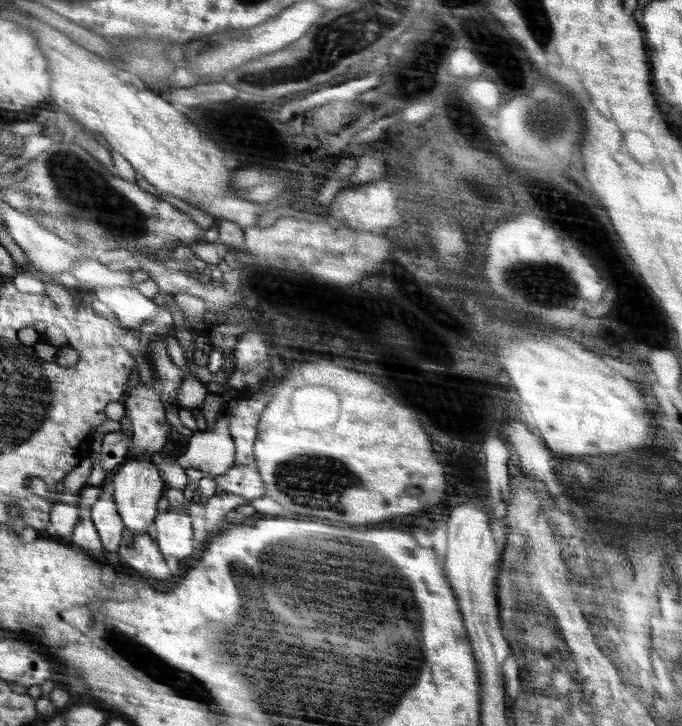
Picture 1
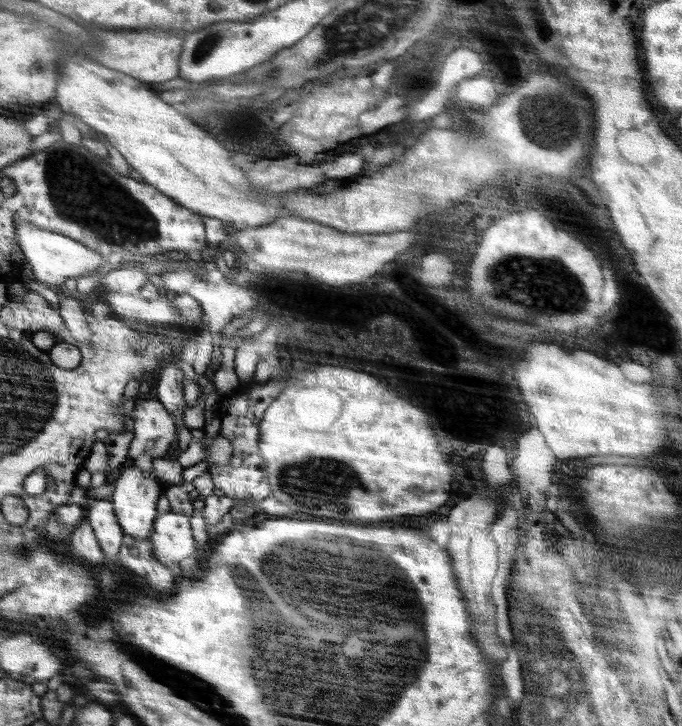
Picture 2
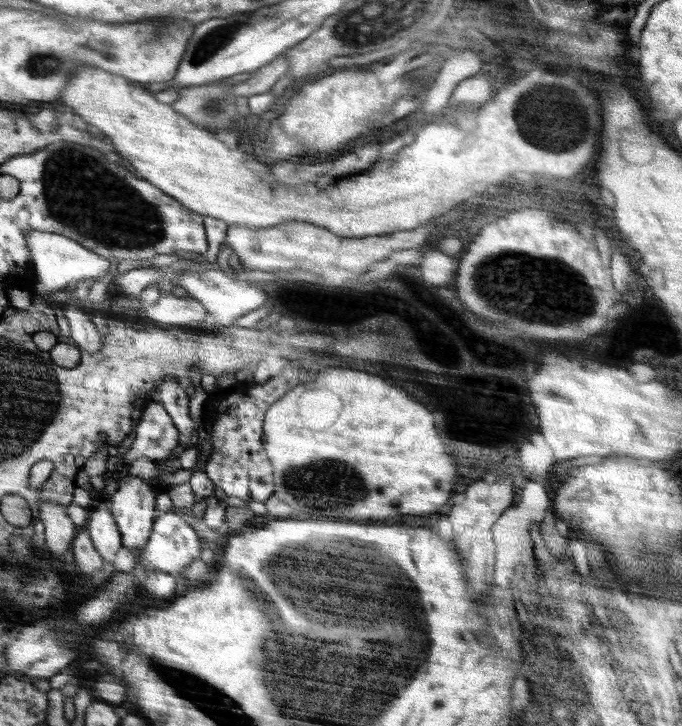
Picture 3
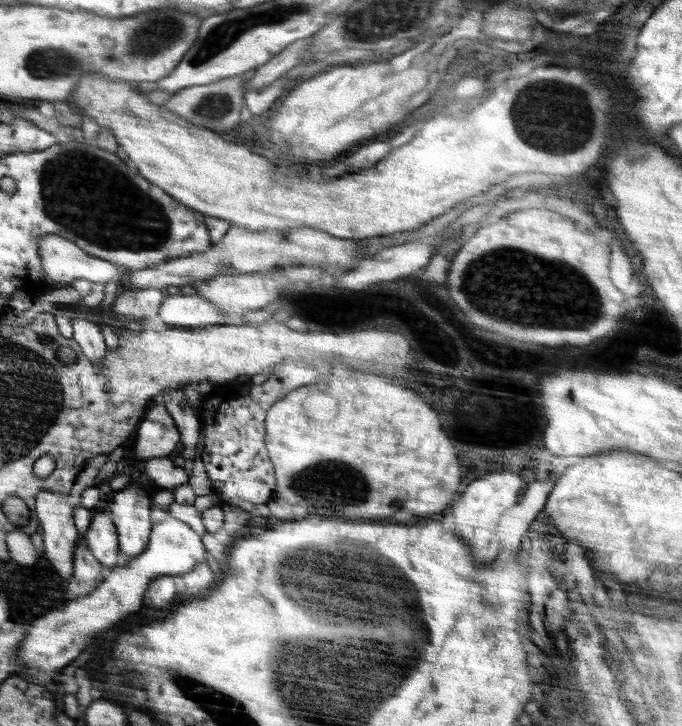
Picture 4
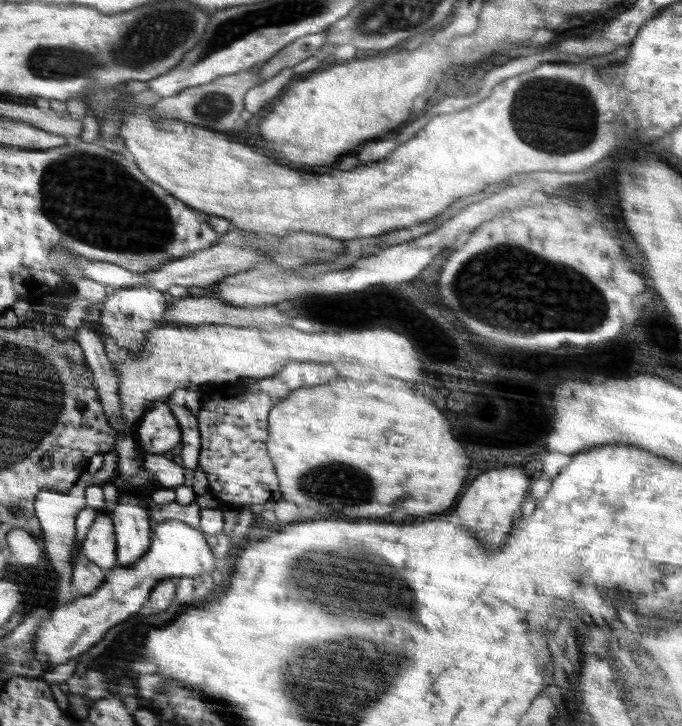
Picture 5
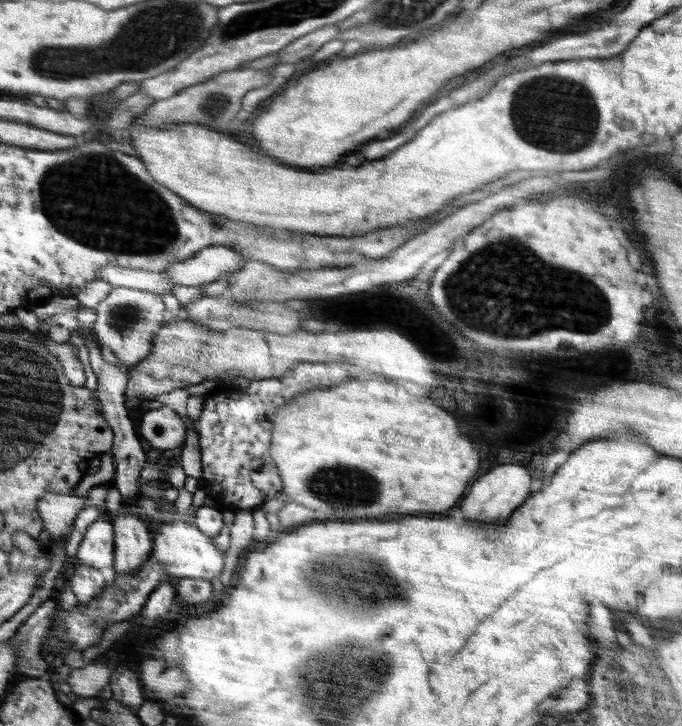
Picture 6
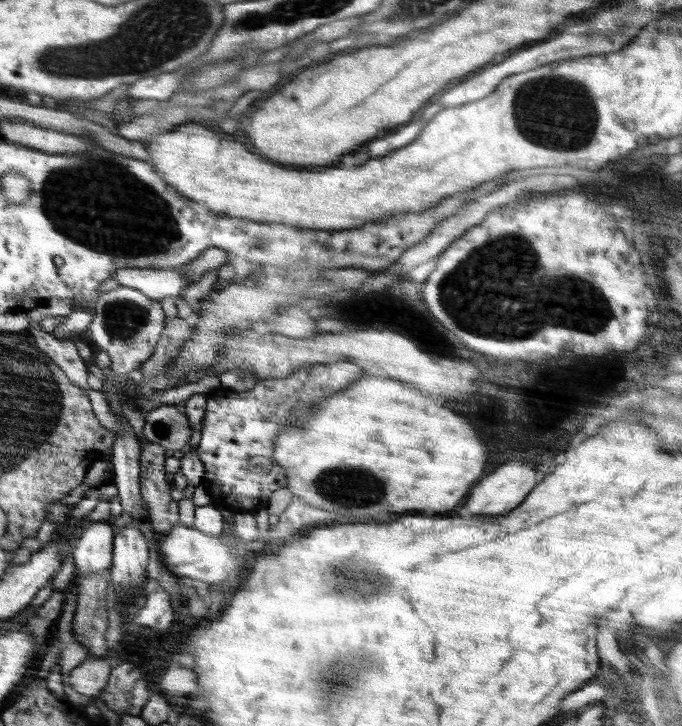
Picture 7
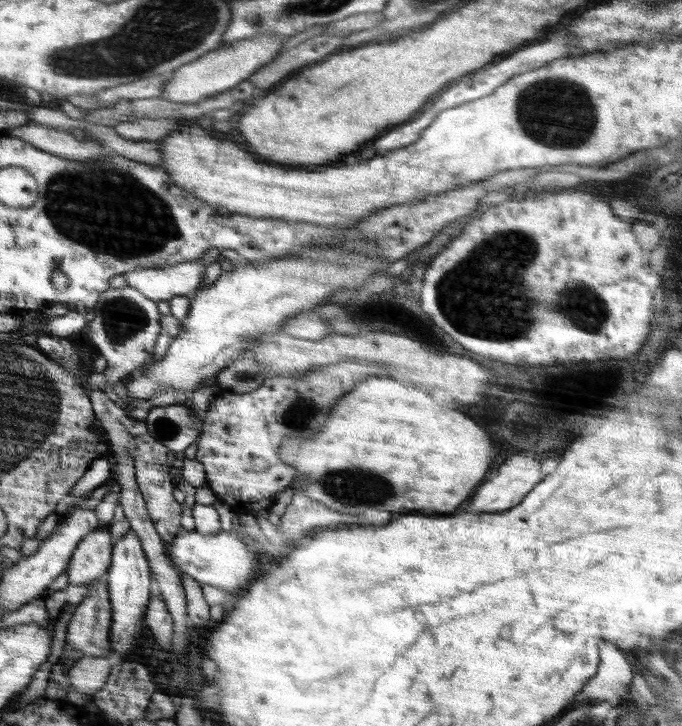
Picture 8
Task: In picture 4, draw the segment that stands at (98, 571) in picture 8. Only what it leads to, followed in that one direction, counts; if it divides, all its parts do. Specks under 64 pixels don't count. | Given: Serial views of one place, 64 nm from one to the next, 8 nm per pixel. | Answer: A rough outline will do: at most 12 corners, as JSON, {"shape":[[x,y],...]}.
{"shape":[[104,509],[94,511],[88,550],[104,566],[118,558],[118,534]]}

